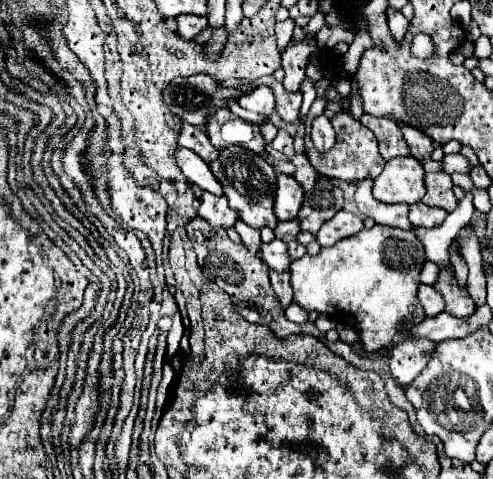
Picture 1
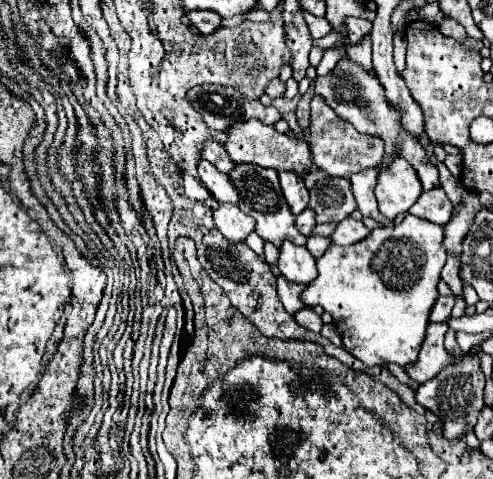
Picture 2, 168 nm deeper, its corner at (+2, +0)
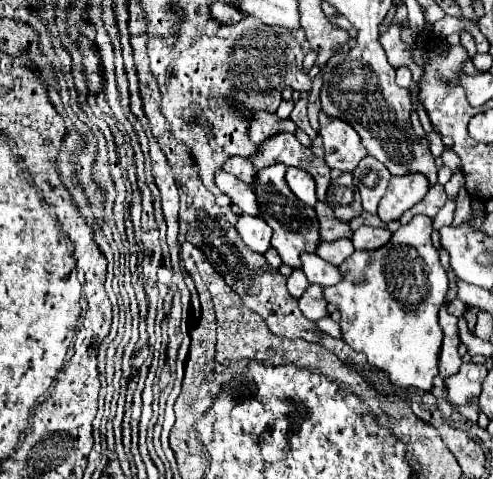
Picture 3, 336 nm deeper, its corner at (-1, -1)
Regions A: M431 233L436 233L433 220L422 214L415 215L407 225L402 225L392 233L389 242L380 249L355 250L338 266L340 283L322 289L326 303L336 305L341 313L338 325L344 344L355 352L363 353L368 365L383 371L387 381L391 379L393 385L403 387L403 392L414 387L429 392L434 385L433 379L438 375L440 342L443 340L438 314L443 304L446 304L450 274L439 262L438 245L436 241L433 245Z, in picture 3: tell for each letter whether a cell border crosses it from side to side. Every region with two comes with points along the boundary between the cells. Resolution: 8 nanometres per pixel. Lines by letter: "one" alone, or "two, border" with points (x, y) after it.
A: one

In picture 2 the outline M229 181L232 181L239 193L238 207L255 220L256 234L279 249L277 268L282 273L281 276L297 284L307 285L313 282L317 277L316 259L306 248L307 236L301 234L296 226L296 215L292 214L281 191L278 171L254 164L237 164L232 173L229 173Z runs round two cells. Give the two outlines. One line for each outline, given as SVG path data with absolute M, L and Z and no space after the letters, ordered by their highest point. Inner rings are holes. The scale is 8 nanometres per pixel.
M237 164L229 173L229 181L236 187L239 193L238 207L244 214L252 216L255 220L255 231L262 240L271 242L276 248L280 249L285 240L304 246L307 243L307 236L304 236L296 226L296 215L292 214L284 194L281 191L278 171L270 168L261 168L254 164Z
M285 240L279 249L277 268L289 282L310 284L317 277L316 259L310 255L306 245L299 246Z

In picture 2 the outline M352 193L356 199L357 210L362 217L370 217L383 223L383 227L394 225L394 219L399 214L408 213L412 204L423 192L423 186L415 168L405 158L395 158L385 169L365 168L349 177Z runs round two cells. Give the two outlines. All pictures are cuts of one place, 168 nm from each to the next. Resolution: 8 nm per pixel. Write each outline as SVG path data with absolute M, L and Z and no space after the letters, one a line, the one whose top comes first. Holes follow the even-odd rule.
M395 158L385 169L379 169L375 187L377 208L387 220L408 213L412 204L423 192L415 168L405 158Z
M379 167L365 168L360 172L350 175L352 193L356 199L357 210L360 211L362 217L370 217L383 223L383 227L394 225L393 221L378 211L377 200L375 196L375 187L379 176Z

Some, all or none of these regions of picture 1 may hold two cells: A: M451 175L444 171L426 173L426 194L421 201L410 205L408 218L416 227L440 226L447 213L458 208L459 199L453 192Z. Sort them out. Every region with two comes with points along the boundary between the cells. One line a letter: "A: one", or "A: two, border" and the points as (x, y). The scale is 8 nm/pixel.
A: two, border (421, 200), (427, 205), (440, 207), (447, 212)

